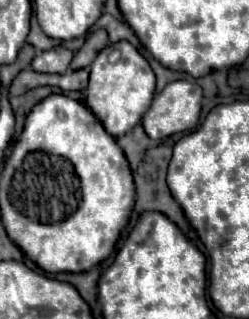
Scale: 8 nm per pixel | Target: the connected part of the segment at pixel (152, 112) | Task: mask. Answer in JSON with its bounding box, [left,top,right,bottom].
[143,80,203,140]

